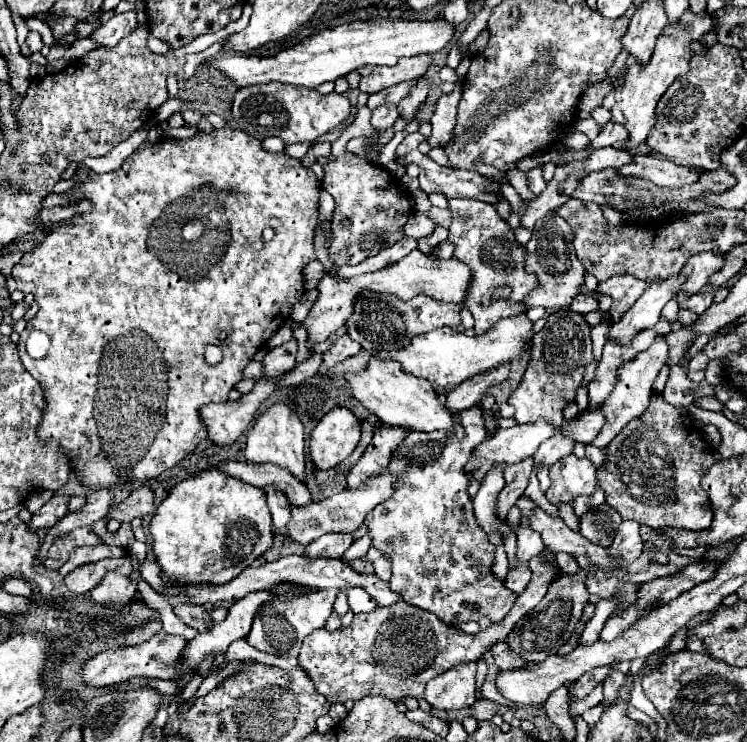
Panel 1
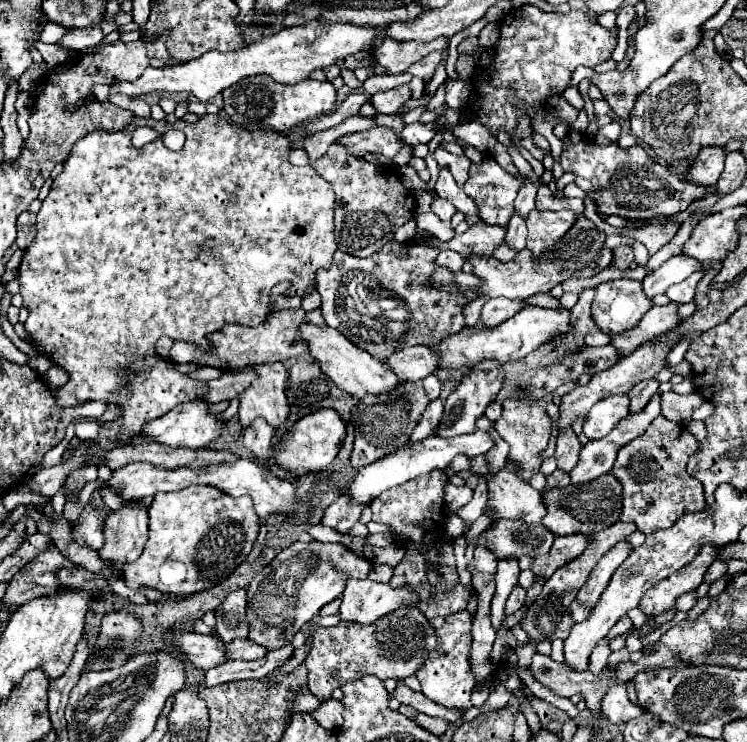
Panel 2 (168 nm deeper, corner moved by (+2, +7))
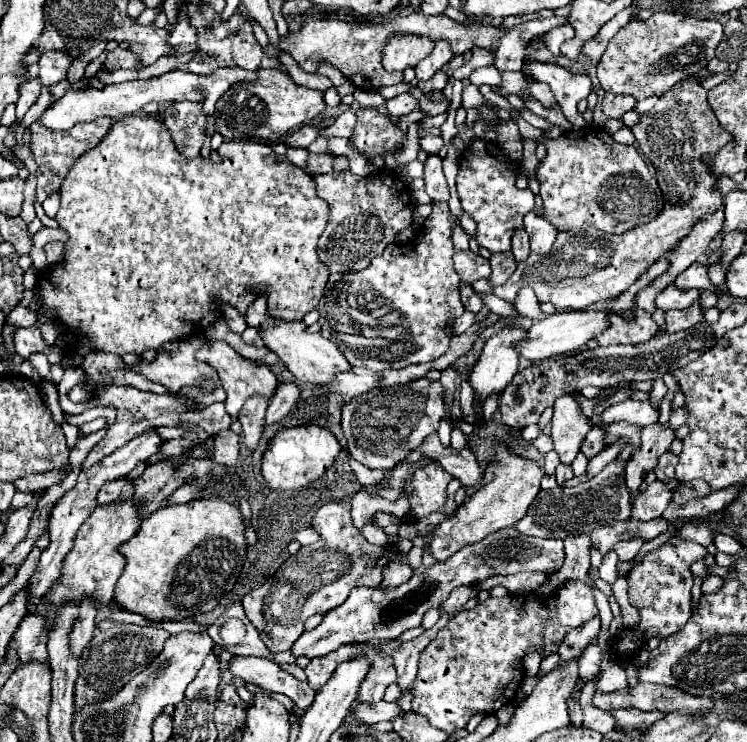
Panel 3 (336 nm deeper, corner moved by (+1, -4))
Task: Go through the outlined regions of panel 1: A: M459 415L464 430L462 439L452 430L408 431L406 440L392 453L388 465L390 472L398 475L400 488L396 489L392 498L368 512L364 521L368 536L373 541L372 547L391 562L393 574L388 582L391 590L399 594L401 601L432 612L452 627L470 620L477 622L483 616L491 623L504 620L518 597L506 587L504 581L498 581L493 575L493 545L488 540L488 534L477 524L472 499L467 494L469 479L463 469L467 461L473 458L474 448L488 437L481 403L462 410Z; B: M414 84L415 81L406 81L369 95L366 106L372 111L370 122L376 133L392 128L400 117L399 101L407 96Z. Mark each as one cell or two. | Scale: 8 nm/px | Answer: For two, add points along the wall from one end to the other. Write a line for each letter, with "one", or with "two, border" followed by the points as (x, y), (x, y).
A: one
B: two, border (398, 104), (380, 103), (371, 110)

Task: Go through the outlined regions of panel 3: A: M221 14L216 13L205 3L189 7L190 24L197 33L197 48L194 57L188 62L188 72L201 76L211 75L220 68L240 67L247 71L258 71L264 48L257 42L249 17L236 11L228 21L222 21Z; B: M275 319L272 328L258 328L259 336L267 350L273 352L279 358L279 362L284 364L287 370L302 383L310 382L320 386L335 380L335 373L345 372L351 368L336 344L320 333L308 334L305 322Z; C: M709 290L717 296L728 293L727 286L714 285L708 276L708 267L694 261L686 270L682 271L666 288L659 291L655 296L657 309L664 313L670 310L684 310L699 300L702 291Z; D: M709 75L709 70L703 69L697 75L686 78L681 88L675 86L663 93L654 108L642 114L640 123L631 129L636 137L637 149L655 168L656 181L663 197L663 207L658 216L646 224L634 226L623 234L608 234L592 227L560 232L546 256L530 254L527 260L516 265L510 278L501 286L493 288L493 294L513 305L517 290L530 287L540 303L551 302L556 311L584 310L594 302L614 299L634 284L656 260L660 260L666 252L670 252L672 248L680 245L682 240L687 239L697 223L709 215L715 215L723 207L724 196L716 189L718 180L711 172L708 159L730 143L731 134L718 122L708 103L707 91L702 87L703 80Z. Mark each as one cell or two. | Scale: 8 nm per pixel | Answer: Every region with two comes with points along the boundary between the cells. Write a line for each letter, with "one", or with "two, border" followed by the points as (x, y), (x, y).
A: one
B: one
C: two, border (672, 283), (682, 289), (696, 288), (701, 291)
D: one

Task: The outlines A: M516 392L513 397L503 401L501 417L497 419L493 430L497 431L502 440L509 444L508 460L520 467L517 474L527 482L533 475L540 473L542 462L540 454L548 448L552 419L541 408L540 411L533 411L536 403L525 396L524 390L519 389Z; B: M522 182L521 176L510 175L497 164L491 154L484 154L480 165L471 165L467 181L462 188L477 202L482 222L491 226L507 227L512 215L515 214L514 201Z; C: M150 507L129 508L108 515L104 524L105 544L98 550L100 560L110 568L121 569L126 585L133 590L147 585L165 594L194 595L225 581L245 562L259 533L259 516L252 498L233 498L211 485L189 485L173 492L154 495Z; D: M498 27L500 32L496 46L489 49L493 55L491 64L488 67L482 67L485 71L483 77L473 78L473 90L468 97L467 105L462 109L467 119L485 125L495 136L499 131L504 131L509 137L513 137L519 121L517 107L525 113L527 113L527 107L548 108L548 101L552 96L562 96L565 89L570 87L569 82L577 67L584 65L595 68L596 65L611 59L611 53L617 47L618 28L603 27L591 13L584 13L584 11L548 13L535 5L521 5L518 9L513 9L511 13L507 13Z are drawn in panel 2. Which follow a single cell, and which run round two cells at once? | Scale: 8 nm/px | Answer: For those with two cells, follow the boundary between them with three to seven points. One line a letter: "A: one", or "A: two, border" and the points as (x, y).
A: one
B: one
C: two, border (148, 508), (147, 538), (142, 551), (139, 556), (132, 561), (126, 562), (121, 568)
D: one

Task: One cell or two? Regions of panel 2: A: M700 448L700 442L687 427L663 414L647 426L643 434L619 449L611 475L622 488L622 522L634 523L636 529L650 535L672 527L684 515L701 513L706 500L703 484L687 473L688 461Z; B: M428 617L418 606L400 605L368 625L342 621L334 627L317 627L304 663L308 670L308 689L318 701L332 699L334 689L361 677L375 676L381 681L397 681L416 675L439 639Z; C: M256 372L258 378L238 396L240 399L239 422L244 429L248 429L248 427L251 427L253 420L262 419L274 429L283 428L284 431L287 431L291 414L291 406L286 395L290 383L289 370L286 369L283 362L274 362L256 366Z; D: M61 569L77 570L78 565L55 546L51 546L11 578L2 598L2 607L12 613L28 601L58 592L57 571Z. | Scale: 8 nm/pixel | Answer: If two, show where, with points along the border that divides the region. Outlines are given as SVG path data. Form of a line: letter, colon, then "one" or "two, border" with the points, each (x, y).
A: one
B: one
C: one
D: one

